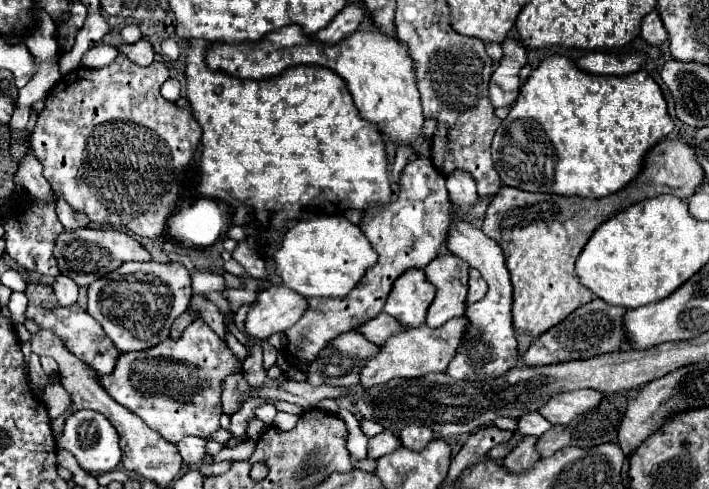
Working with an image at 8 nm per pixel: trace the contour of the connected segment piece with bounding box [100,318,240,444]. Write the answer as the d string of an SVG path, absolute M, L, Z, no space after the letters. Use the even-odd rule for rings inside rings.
M198 318L176 342L164 340L150 350L120 354L114 372L100 376L100 382L118 404L138 414L162 438L176 444L184 436L204 438L218 430L222 414L220 384L224 376L236 372L238 366L226 342Z

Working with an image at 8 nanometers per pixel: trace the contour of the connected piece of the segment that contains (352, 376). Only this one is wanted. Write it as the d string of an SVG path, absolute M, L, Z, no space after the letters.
M344 332L336 336L312 364L308 364L306 382L312 386L356 386L358 372L370 356L378 354L378 346L368 342L360 332Z

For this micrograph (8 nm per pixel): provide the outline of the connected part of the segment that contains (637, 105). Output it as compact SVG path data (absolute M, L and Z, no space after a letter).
M550 56L550 58L542 60L542 64L532 72L532 76L522 86L522 90L518 94L518 100L514 102L512 110L502 120L502 124L500 124L500 128L498 128L496 136L494 136L494 142L492 142L492 156L494 156L496 172L500 174L500 180L502 180L504 186L526 190L526 192L548 192L548 194L560 194L560 196L602 198L602 196L610 196L610 194L618 192L626 184L630 184L630 180L634 180L640 174L648 150L652 146L656 146L662 138L666 138L672 130L674 130L674 122L666 112L666 100L662 96L662 90L646 70L638 70L638 72L634 72L630 76L594 76L594 74L586 74L586 72L578 70L564 56Z

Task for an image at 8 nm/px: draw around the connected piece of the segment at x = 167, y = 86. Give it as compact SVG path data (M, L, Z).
M170 78L162 84L162 90L160 90L162 98L170 100L170 102L176 102L180 98L180 82L176 78Z

